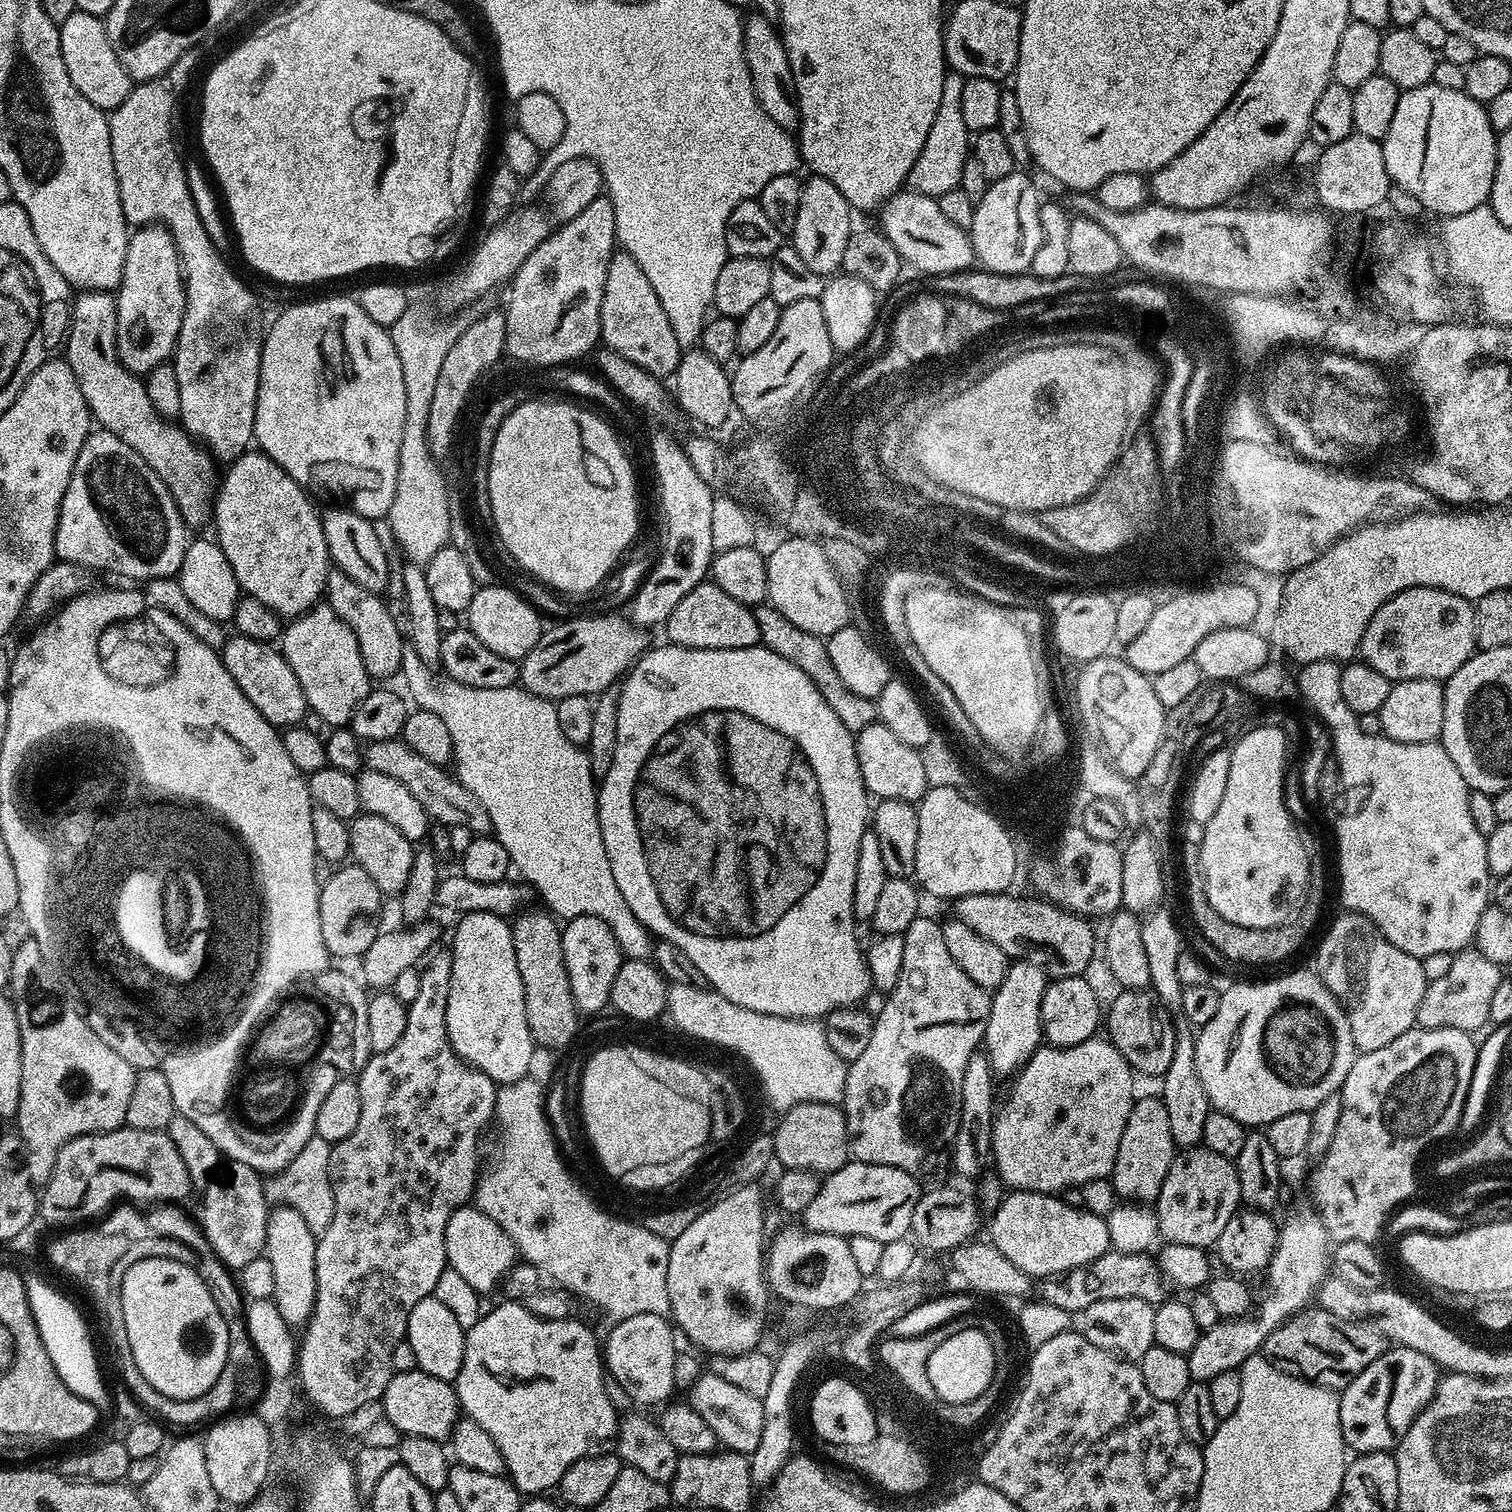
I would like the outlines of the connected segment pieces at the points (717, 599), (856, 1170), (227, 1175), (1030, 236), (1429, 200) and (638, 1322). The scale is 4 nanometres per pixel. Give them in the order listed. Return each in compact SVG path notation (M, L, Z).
M711 582L694 586L670 614L666 622L667 639L683 648L698 650L734 650L755 648L761 643L760 624L751 607L740 604L738 598L730 598L726 590Z
M849 1162L823 1177L818 1194L802 1213L803 1227L810 1232L829 1232L845 1238L866 1235L884 1245L905 1239L912 1231L914 1206L918 1206L922 1191L921 1185L916 1184L917 1177L894 1166Z
M232 1162L229 1165L228 1169L225 1167L219 1175L209 1180L208 1187L203 1189L204 1209L198 1215L198 1223L204 1229L210 1246L214 1246L214 1254L218 1254L220 1263L229 1270L239 1270L261 1259L270 1201L261 1173L245 1164Z
M1017 170L1006 178L998 178L997 180L991 181L989 183L986 194L982 194L982 202L976 204L976 209L974 210L974 222L970 229L970 239L972 241L972 249L976 255L976 260L978 261L979 267L988 269L989 272L997 272L998 274L1018 274L1019 272L1029 271L1034 262L1034 253L1038 251L1038 246L1042 242L1042 222L1040 221L1040 206L1042 203L1042 197L1040 197L1040 192L1036 189L1036 184L1028 176L1023 176L1023 171Z
M1430 83L1420 88L1401 91L1398 98L1398 110L1394 110L1394 119L1390 130L1384 135L1384 157L1386 170L1393 185L1402 190L1410 190L1418 202L1429 213L1437 212L1440 218L1466 214L1466 210L1483 208L1488 204L1488 195L1494 182L1496 169L1496 141L1498 133L1492 128L1488 110L1464 91L1442 90L1442 86Z
M649 1312L634 1314L607 1329L606 1335L608 1337L603 1337L602 1340L602 1359L607 1375L618 1380L619 1385L632 1399L633 1405L663 1405L669 1399L667 1396L676 1388L674 1358L678 1351L678 1336L669 1317Z

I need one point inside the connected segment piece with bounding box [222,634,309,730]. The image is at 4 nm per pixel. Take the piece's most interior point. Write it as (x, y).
(262, 673)

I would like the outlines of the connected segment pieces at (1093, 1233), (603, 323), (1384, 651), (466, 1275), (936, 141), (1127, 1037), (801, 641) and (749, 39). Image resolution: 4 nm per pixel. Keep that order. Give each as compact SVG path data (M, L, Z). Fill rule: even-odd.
M1009 1191L1001 1199L1000 1204L991 1213L992 1216L992 1236L990 1242L1018 1270L1022 1270L1033 1278L1043 1278L1046 1276L1056 1276L1059 1272L1070 1270L1074 1266L1086 1266L1094 1262L1102 1254L1110 1251L1111 1238L1110 1230L1107 1229L1107 1219L1096 1212L1087 1212L1087 1207L1076 1207L1070 1205L1064 1198L1056 1194L1046 1192L1017 1192Z
M623 250L612 254L600 315L600 338L609 349L650 375L675 377L682 349L678 338L674 338L674 326L670 326L670 318L666 318L666 310L662 310L662 302L658 302L658 294L654 294L650 278L642 274L642 266L638 266L631 254Z
M1407 588L1394 598L1390 598L1370 618L1364 627L1362 642L1360 643L1359 659L1369 664L1378 674L1386 674L1390 681L1417 680L1449 680L1477 651L1476 631L1474 630L1474 604L1473 601L1450 594L1441 588Z
M465 1206L450 1214L450 1222L446 1222L444 1245L448 1267L454 1269L481 1294L494 1291L499 1284L501 1287L506 1274L518 1260L516 1243L510 1238L510 1234L506 1234L506 1230L502 1230L502 1226L494 1222L494 1218L475 1206Z
M945 71L942 102L938 106L938 114L934 114L934 126L930 126L930 134L926 134L926 146L922 146L922 154L918 154L918 162L914 162L907 178L913 192L939 198L960 187L962 170L970 158L970 133L961 113L964 81L965 77L959 76L957 72Z
M1148 990L1117 991L1112 1009L1106 1012L1107 1039L1128 1059L1128 1065L1144 1076L1163 1078L1170 1070L1170 1061L1174 1058L1176 1026L1173 1013L1169 1012L1155 995Z
M773 611L771 615L770 647L772 652L786 658L786 662L794 662L798 670L802 670L812 679L814 686L818 686L822 698L826 698L830 710L838 714L838 722L842 722L842 726L846 726L846 730L853 734L866 730L866 726L877 723L876 701L854 694L854 690L850 690L846 682L838 678L838 670L834 670L834 662L830 662L827 643L821 637L802 630L802 626L794 626L794 622L790 622L790 618L786 618L781 612Z
M752 14L751 17L749 15L744 22L744 53L750 70L750 78L754 82L754 94L762 110L766 110L766 114L770 114L770 118L774 118L778 126L789 130L799 129L800 107L796 101L792 67L784 49L784 37L780 35L777 25L767 20L765 16Z

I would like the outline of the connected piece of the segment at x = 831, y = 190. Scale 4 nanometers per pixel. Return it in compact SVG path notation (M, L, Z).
M809 175L807 179L802 183L802 198L798 201L798 222L794 222L794 230L790 233L790 244L798 250L798 258L802 258L802 262L806 262L810 270L814 270L814 274L828 278L841 271L842 254L846 254L846 242L854 231L852 225L854 210L846 202L846 198L842 198L834 182L826 182L826 178L813 175Z

